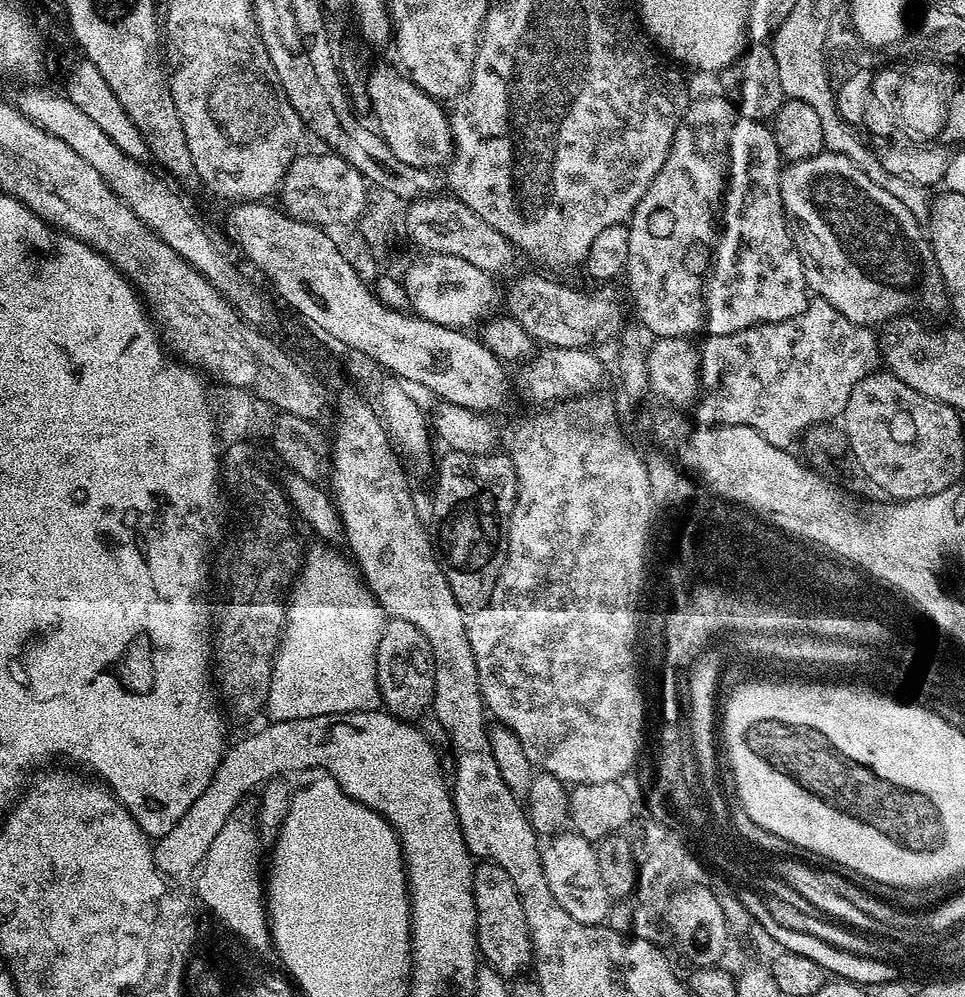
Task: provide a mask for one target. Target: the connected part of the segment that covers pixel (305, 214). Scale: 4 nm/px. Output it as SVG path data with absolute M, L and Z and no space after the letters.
M327 154L328 156L297 155L288 173L284 175L284 183L278 189L279 203L283 211L293 220L305 220L308 224L321 226L337 226L341 220L352 219L364 206L364 196L370 190L370 185L350 162L341 156Z

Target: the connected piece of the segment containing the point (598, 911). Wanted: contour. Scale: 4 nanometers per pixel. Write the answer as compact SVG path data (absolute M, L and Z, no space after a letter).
M571 830L557 832L543 845L540 861L546 882L550 882L550 894L554 894L558 906L562 906L562 910L566 910L574 922L604 924L609 919L610 899L605 887L600 884L596 864L593 864L585 838Z

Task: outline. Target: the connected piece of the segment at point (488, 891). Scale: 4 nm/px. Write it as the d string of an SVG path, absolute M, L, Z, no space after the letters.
M480 862L472 869L472 893L476 907L476 947L484 955L483 963L500 976L516 978L524 967L533 963L532 939L528 937L526 910L514 890L514 881L502 866L491 862Z

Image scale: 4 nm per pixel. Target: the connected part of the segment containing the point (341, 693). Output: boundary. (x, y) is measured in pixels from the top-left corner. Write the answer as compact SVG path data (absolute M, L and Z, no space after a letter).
M322 547L326 548L312 548L309 552L307 549L300 565L300 574L286 600L284 635L280 638L280 649L276 651L276 660L272 663L270 690L266 697L267 719L272 722L343 712L370 712L381 707L376 681L376 655L386 613L362 583L349 557L339 556L340 552L335 547Z

